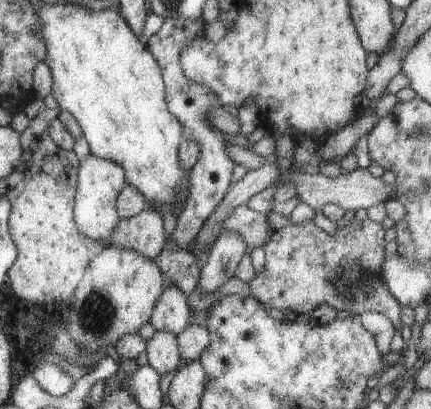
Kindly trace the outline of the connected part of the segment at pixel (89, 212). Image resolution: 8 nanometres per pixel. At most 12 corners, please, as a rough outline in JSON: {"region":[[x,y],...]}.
{"region":[[89,153],[80,159],[75,219],[110,245],[120,223],[124,167]]}

